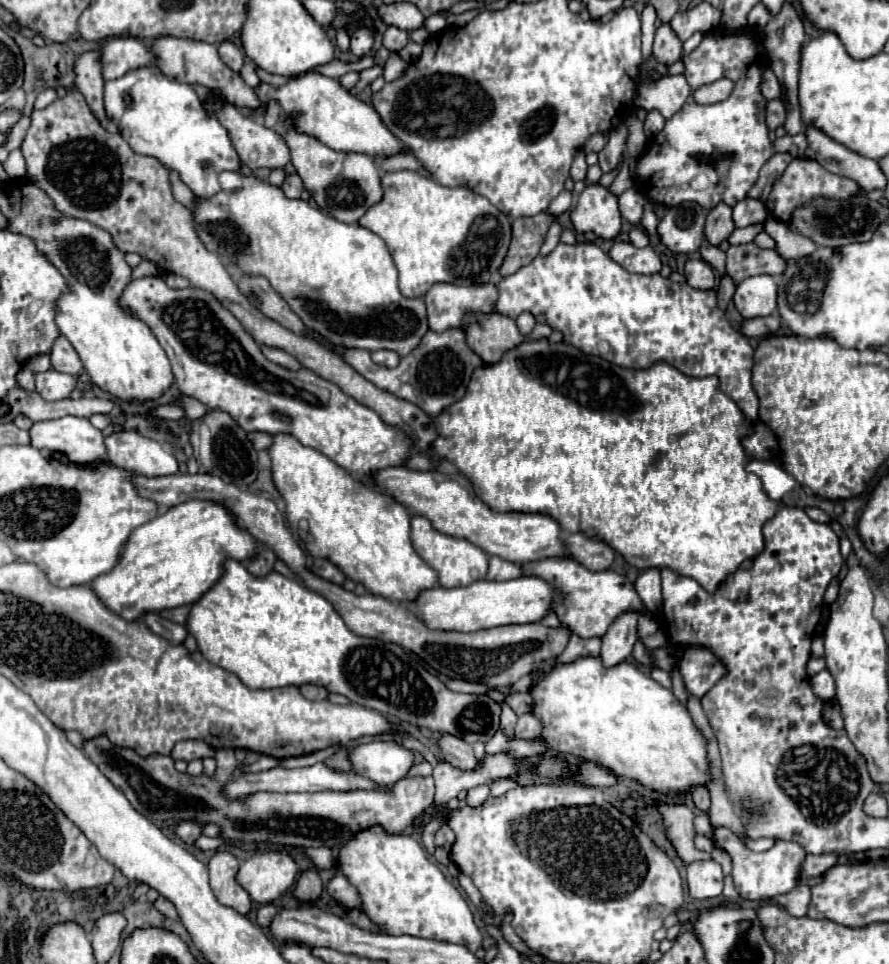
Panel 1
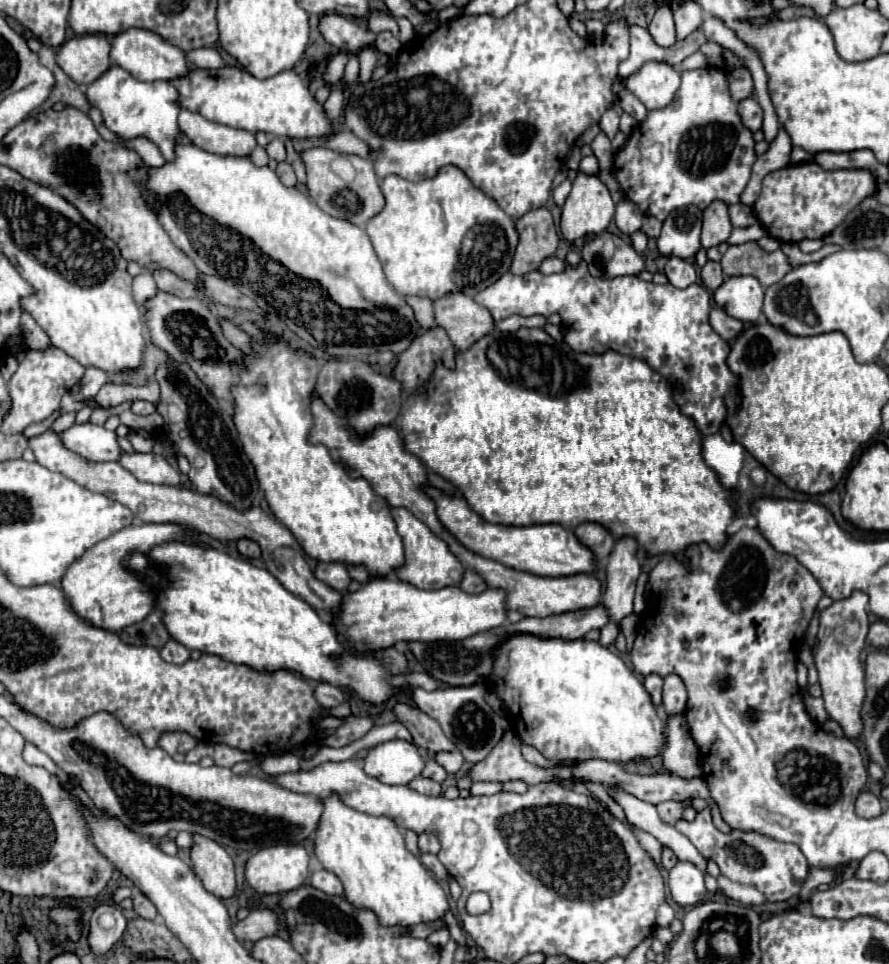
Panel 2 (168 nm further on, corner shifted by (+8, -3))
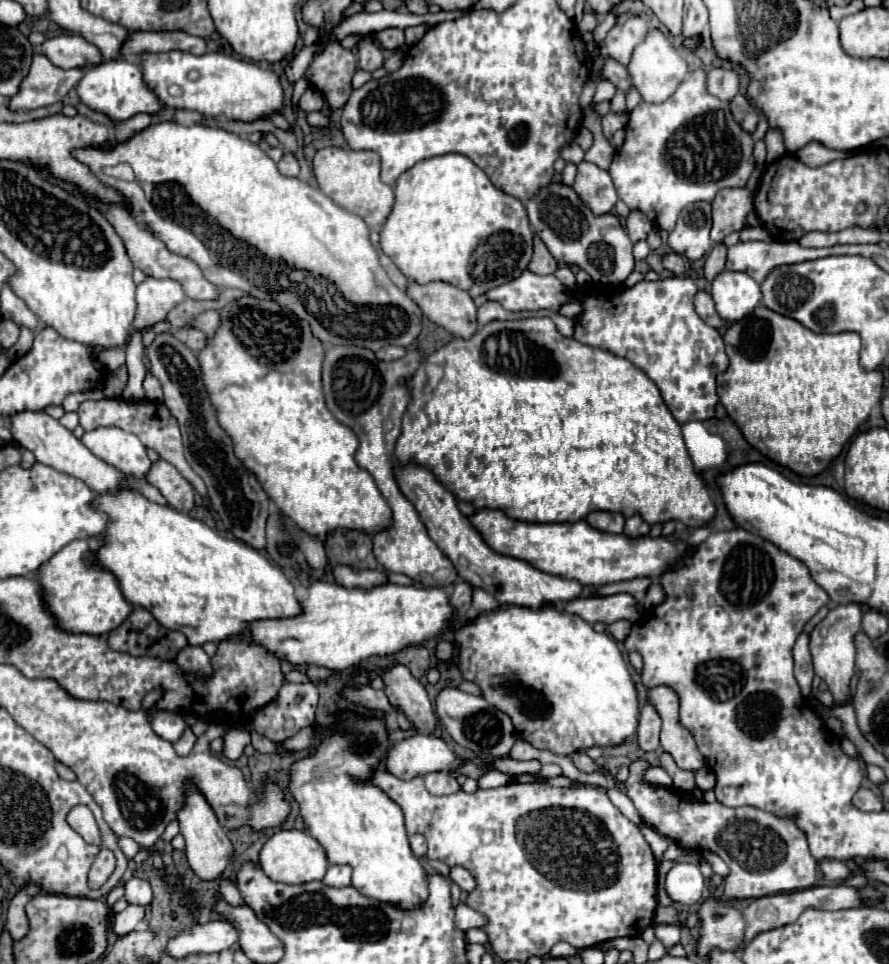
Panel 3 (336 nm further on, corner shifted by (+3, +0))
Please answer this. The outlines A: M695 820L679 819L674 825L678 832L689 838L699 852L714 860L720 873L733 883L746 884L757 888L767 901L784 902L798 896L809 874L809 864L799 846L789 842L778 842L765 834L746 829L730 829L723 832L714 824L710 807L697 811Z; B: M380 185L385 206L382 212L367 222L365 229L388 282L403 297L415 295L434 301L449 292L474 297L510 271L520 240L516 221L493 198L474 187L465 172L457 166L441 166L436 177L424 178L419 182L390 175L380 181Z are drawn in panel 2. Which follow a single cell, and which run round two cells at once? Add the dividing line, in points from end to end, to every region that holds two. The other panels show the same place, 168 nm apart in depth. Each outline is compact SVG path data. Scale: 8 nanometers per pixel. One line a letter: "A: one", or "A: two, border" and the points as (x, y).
A: one
B: one

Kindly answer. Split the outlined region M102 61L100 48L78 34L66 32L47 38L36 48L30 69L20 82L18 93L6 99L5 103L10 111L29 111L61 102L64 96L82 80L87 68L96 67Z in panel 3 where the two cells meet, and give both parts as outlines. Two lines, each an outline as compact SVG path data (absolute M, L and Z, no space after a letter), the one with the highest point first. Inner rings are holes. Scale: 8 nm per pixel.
M71 32L47 38L36 51L60 69L92 68L103 61L100 48Z
M39 52L33 54L30 69L16 95L6 99L10 111L29 111L61 102L86 74L87 68L60 69Z

